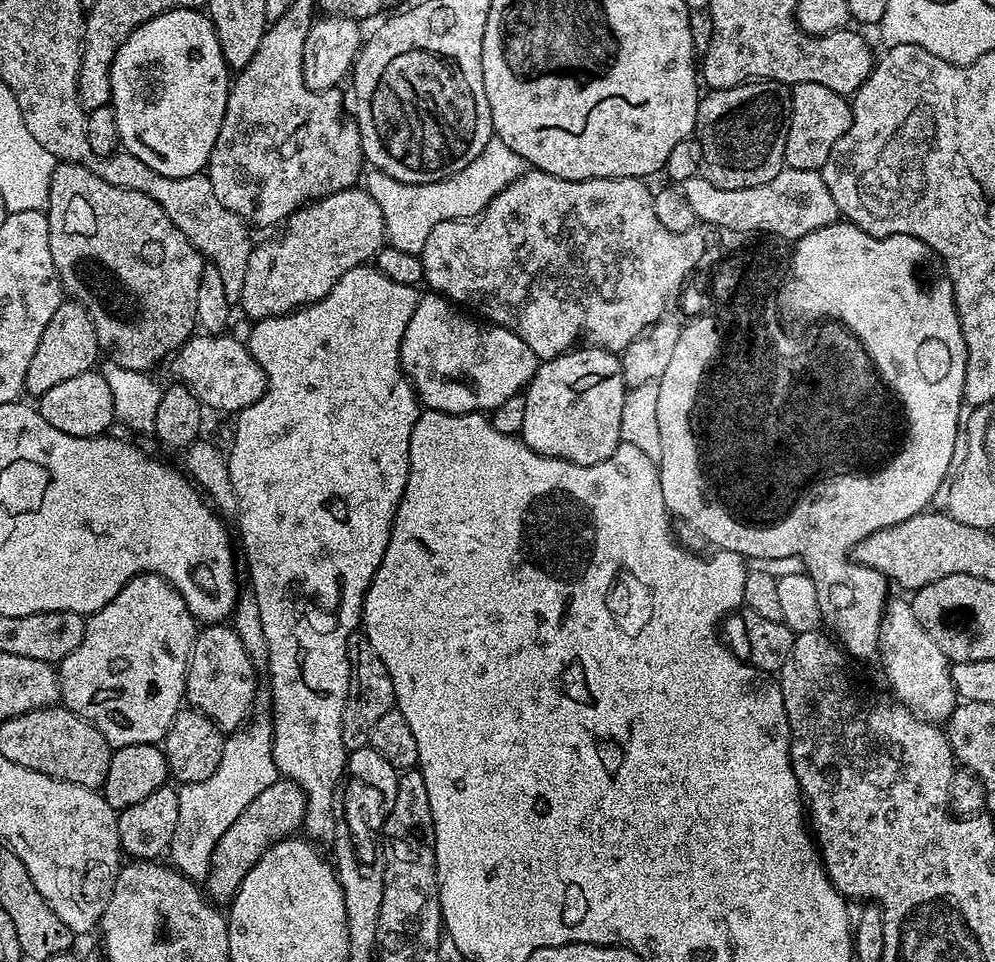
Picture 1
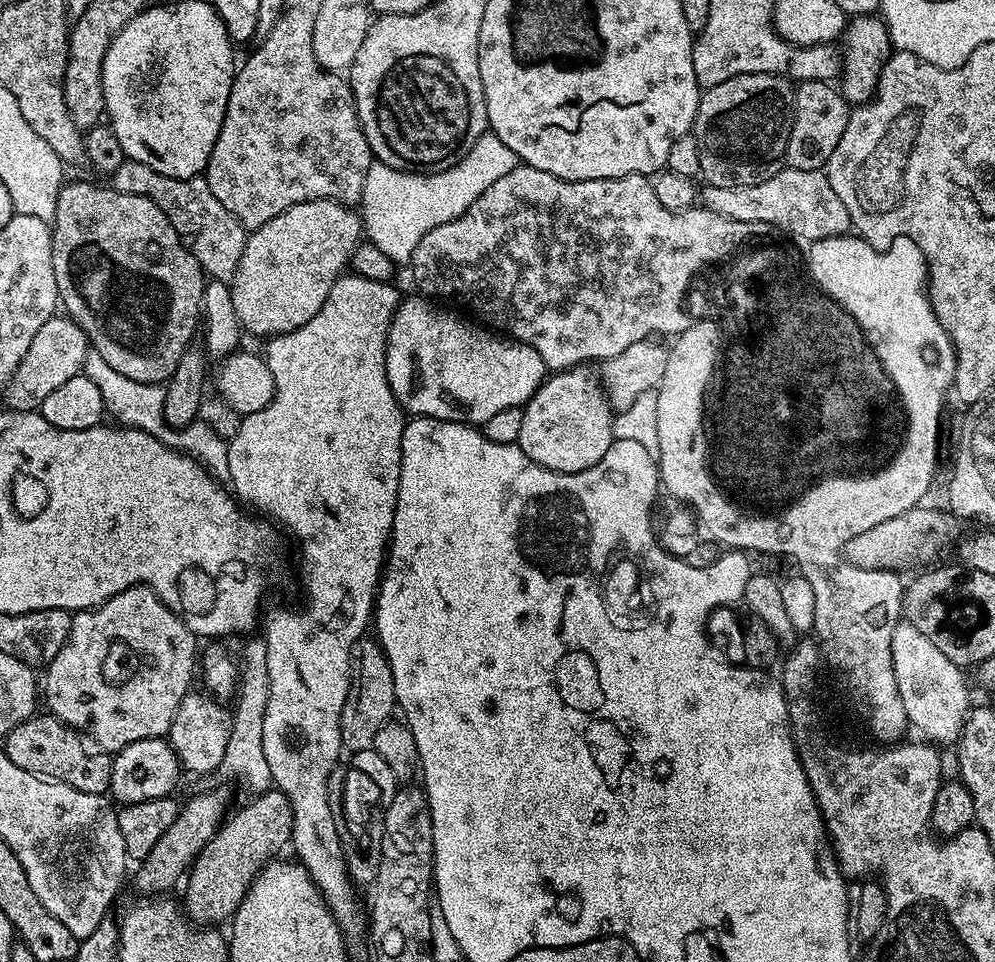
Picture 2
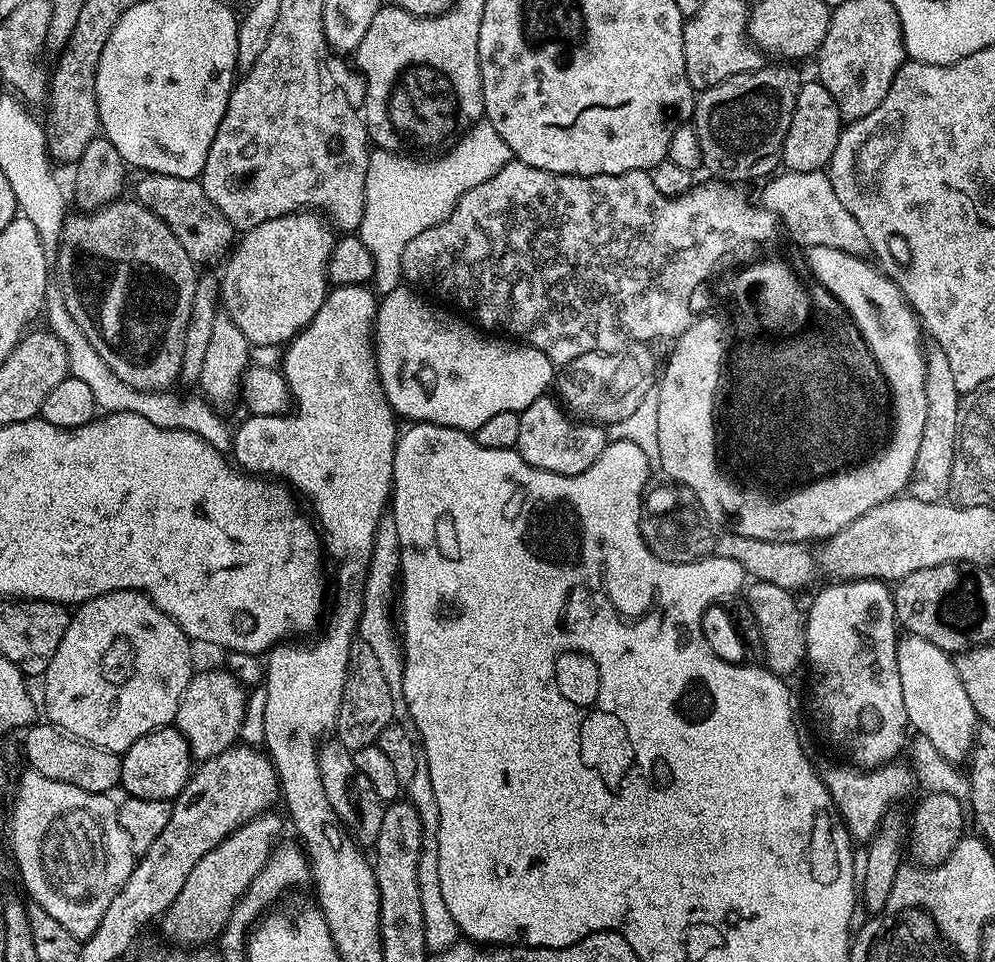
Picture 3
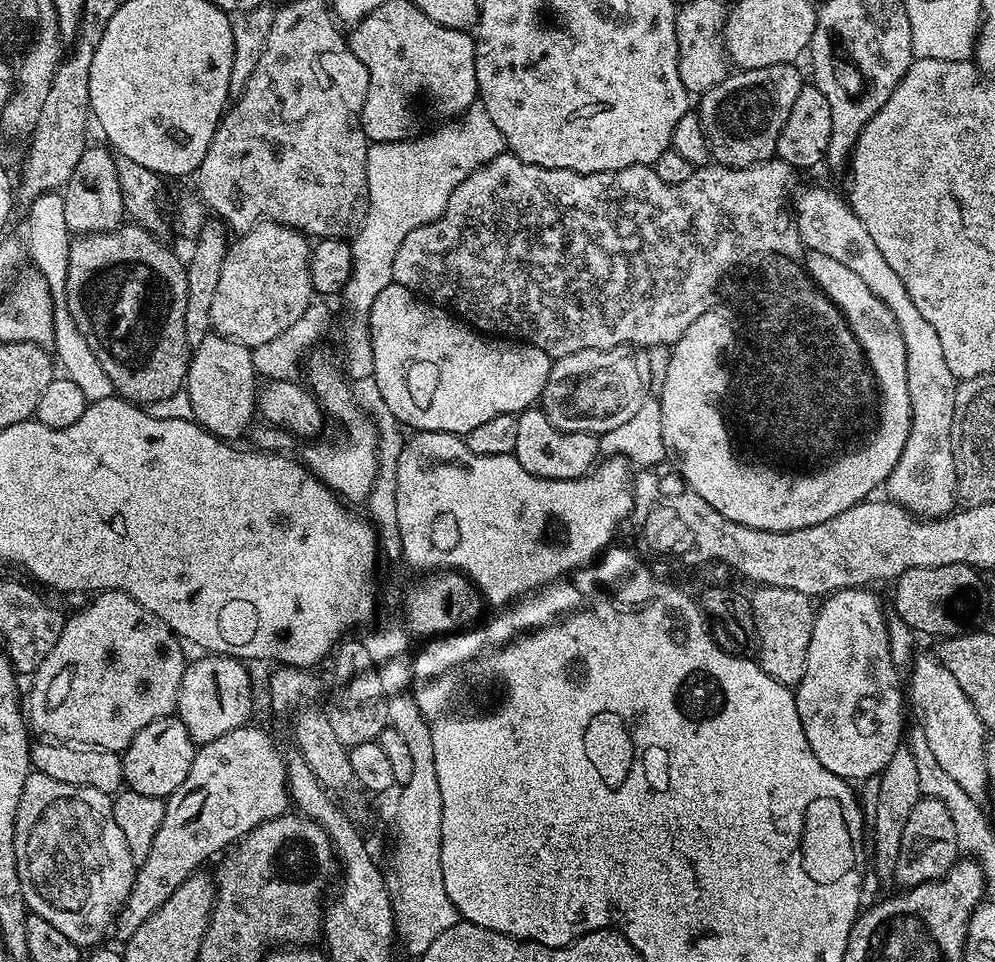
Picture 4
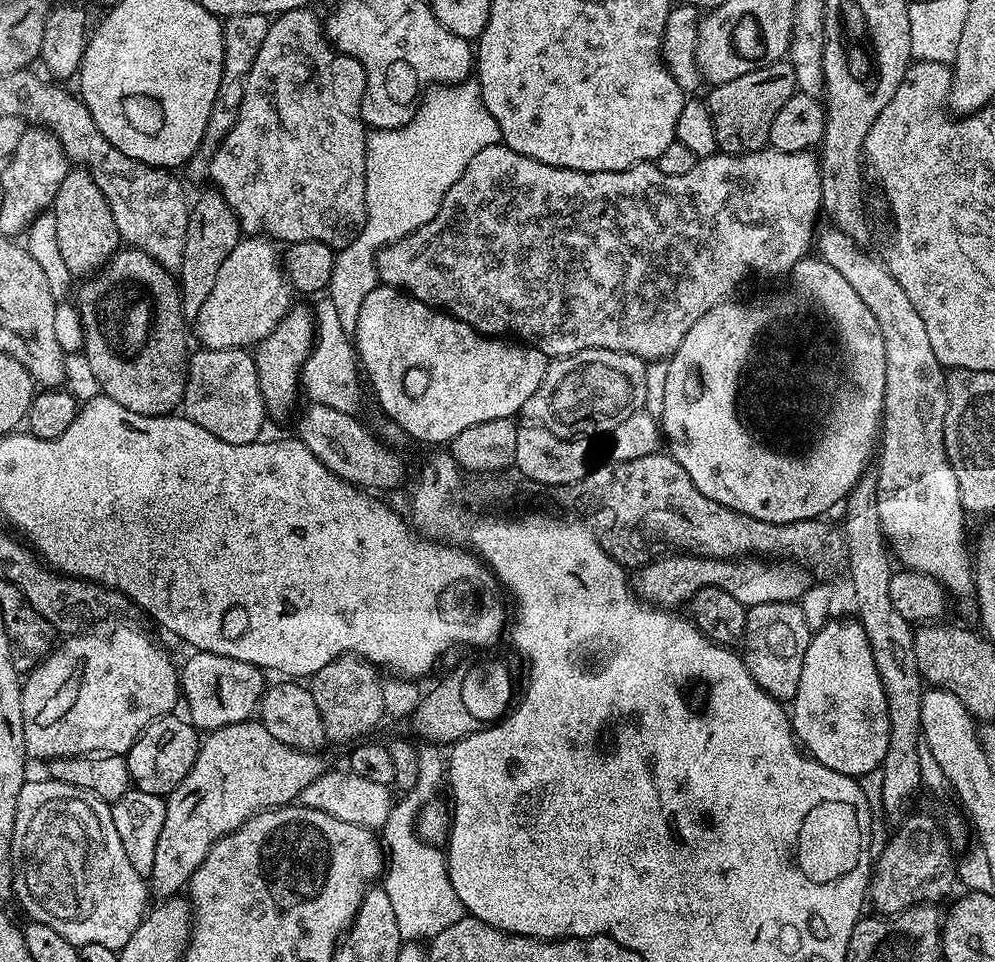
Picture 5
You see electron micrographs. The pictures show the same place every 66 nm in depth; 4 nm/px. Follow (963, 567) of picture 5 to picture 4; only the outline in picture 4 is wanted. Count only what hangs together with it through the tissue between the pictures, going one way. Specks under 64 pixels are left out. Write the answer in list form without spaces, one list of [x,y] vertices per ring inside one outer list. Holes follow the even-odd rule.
[[[803,188],[794,196],[794,223],[801,245],[808,252],[826,254],[842,262],[842,266],[854,270],[854,274],[858,274],[858,278],[862,278],[862,282],[866,282],[872,293],[892,311],[904,343],[904,375],[908,385],[906,404],[912,407],[912,420],[907,421],[908,437],[886,481],[887,499],[902,505],[916,518],[949,515],[958,504],[954,454],[950,446],[950,426],[954,422],[954,394],[958,382],[954,374],[950,374],[946,358],[942,358],[938,334],[934,326],[922,318],[918,306],[914,306],[910,294],[906,294],[902,278],[898,278],[890,262],[882,258],[882,250],[874,246],[874,238],[870,238],[866,226],[862,226],[847,199],[828,188]]]

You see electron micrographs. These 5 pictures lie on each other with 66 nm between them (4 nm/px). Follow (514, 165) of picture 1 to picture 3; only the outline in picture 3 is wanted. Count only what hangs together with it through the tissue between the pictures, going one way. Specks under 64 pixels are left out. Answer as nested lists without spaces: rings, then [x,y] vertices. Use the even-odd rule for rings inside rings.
[[[486,122],[469,128],[452,146],[445,156],[437,160],[415,160],[409,154],[383,150],[373,151],[369,155],[366,206],[358,235],[374,258],[374,274],[370,284],[377,293],[383,294],[401,287],[402,250],[410,246],[412,239],[418,238],[422,230],[438,226],[438,222],[454,210],[458,198],[462,198],[466,190],[474,190],[474,186],[486,182],[486,178],[494,178],[502,166],[512,163],[514,159],[510,146],[502,142],[498,130]]]

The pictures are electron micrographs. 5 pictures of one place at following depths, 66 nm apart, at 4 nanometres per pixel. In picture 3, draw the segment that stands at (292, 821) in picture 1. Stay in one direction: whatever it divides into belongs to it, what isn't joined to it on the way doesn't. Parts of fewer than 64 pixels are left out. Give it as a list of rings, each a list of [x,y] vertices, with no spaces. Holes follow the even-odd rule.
[[[269,810],[255,816],[225,840],[218,842],[218,846],[214,846],[210,854],[202,854],[202,858],[198,858],[194,870],[186,874],[186,882],[182,885],[182,890],[178,890],[178,898],[174,898],[162,917],[164,932],[176,943],[173,945],[208,946],[223,932],[234,906],[243,898],[245,890],[250,882],[254,882],[262,866],[266,866],[272,849],[281,839],[280,831],[283,830],[285,821],[281,813],[277,812]]]

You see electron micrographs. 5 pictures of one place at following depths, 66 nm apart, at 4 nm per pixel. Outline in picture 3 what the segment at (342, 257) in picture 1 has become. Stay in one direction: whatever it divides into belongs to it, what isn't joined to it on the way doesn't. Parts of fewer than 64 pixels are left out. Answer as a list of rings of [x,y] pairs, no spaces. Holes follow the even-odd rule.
[[[301,210],[291,216],[270,218],[254,226],[249,232],[243,233],[235,241],[223,265],[224,276],[219,277],[220,302],[223,315],[229,316],[234,326],[238,326],[242,334],[246,334],[249,345],[261,344],[264,348],[270,347],[271,344],[287,345],[300,329],[312,321],[314,314],[318,314],[330,291],[328,263],[336,242],[337,237],[331,223],[323,215],[312,210]]]

